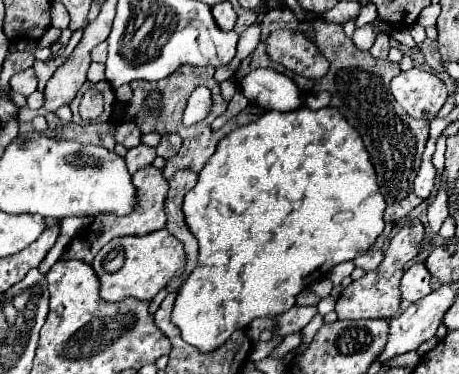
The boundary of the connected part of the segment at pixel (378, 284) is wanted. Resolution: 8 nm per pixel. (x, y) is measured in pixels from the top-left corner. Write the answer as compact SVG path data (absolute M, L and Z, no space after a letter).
M412 220L410 228L402 228L398 230L398 234L390 240L388 250L384 252L384 260L376 270L366 272L360 280L354 280L350 286L346 286L336 302L336 314L338 320L376 320L376 318L384 318L390 320L398 308L400 308L400 278L404 274L404 264L408 260L412 260L420 248L422 248L422 240L424 240L424 226L420 220Z

